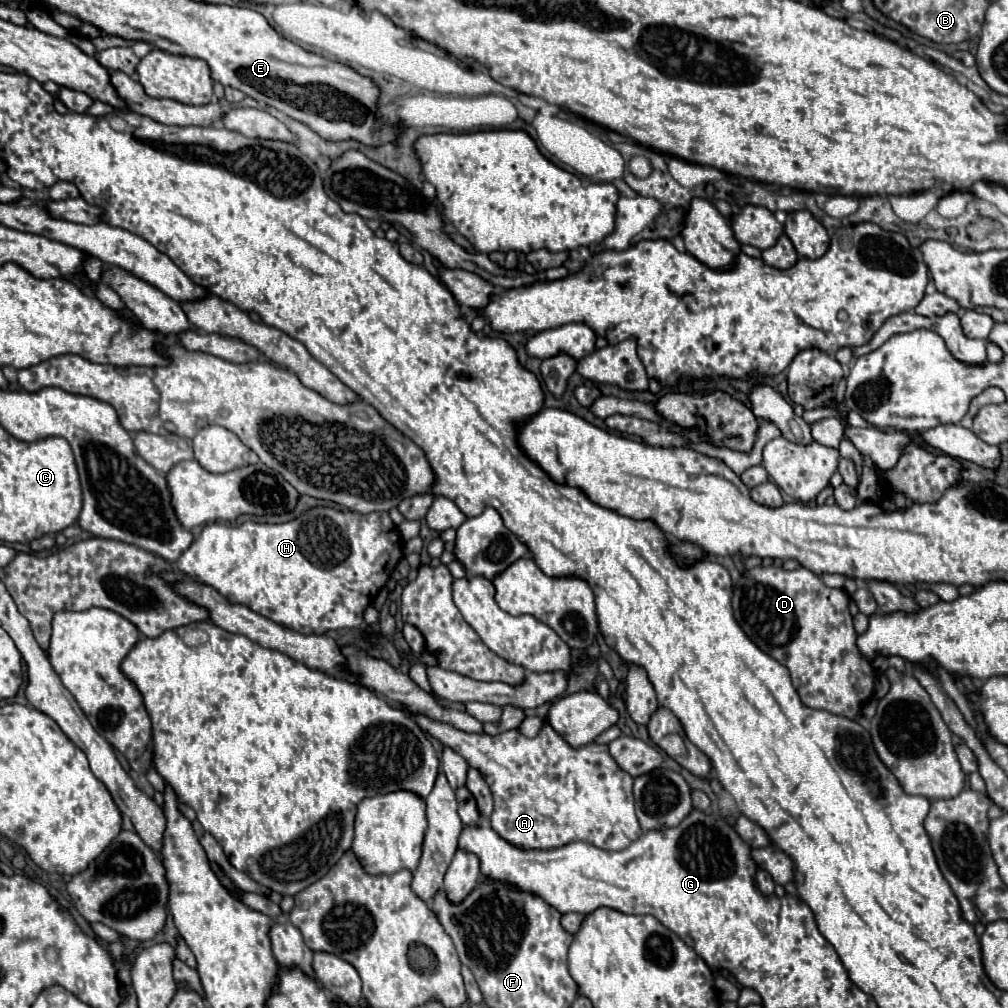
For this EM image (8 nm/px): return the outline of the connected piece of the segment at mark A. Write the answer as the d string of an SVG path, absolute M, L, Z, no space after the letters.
M414 716L424 732L430 732L442 744L458 750L470 766L482 772L486 784L494 796L494 810L490 814L490 826L510 844L524 850L550 850L570 842L590 842L602 850L624 850L642 836L640 822L634 810L632 776L624 772L610 756L606 744L590 742L586 746L570 746L548 722L534 738L526 738L520 730L508 730L496 736L468 734L452 728L450 724L434 722L426 716Z

